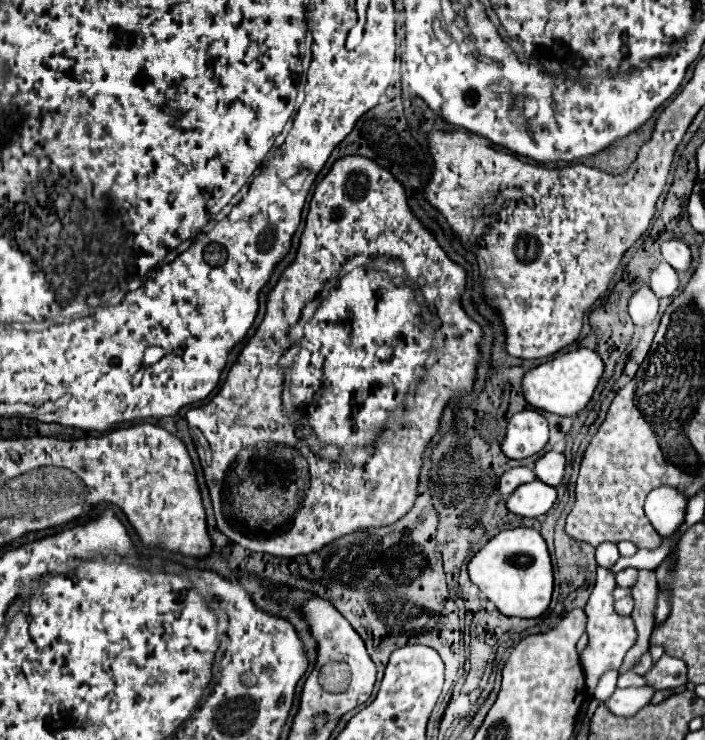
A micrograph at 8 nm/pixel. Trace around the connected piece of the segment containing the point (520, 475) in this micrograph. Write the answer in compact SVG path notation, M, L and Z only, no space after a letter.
M520 466L520 468L512 468L508 470L502 478L500 478L500 492L506 496L506 494L512 494L518 486L526 484L526 482L532 482L536 480L536 474L534 470L526 468L526 466Z

